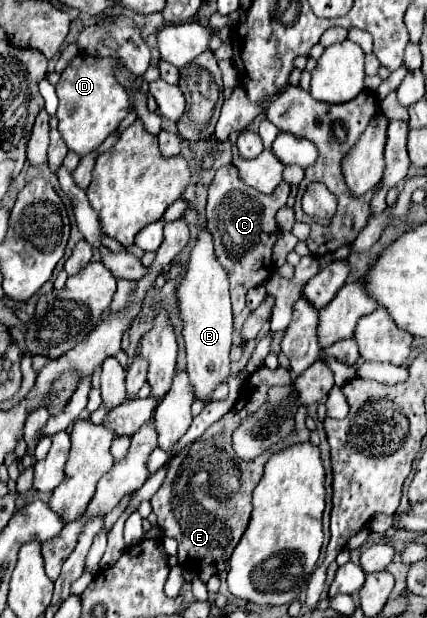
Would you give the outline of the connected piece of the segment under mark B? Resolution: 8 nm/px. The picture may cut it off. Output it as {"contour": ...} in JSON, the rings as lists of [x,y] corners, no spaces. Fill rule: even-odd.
{"contour":[[[204,227],[196,235],[196,243],[190,249],[190,259],[186,263],[186,271],[176,283],[174,295],[178,301],[178,311],[182,319],[182,335],[186,343],[186,359],[188,359],[188,377],[194,385],[196,399],[204,401],[208,395],[228,379],[230,373],[230,345],[232,345],[232,307],[228,293],[228,273],[218,263],[212,243],[212,233]]]}

